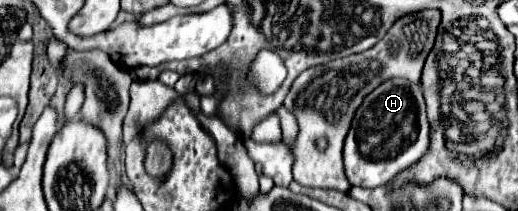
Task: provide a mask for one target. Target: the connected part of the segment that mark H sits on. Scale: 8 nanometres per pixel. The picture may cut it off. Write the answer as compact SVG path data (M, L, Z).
M388 79L376 87L370 95L364 97L364 103L358 107L348 135L344 139L344 171L352 185L360 187L382 187L398 171L406 169L410 163L420 159L428 151L430 123L426 119L426 103L422 97L420 85L408 79Z

